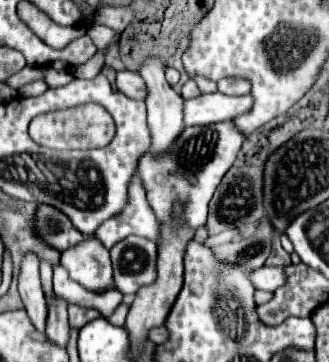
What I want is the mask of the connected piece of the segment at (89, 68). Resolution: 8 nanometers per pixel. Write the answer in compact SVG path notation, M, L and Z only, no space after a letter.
M101 49L91 61L75 67L75 69L73 69L73 75L75 75L77 79L93 79L95 75L99 75L103 63L105 63L105 49Z

